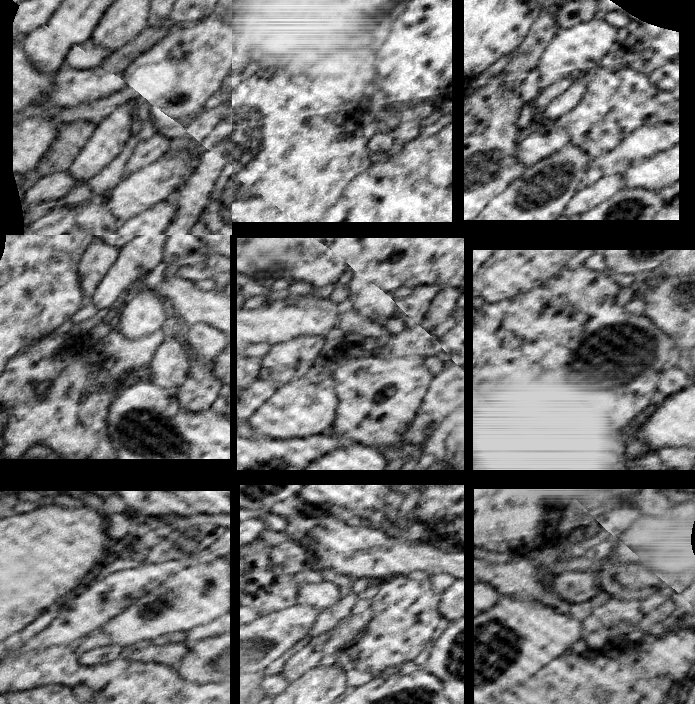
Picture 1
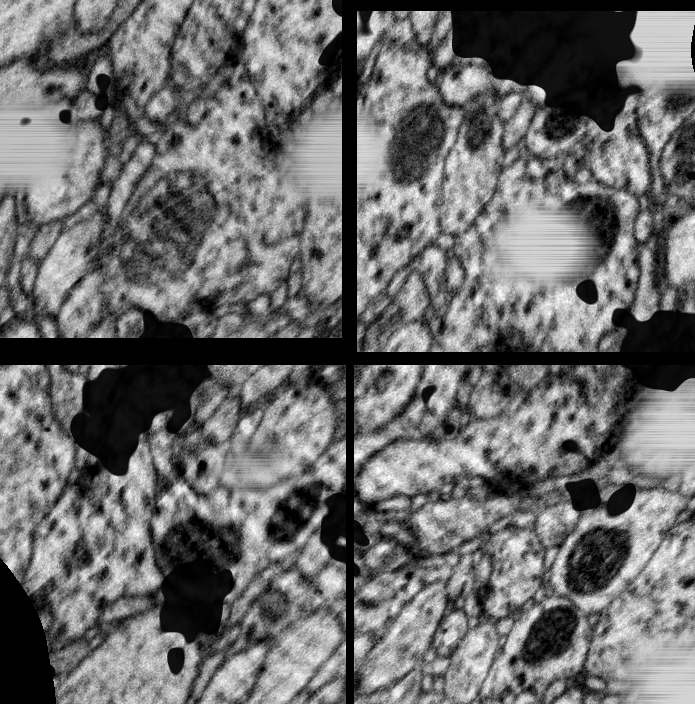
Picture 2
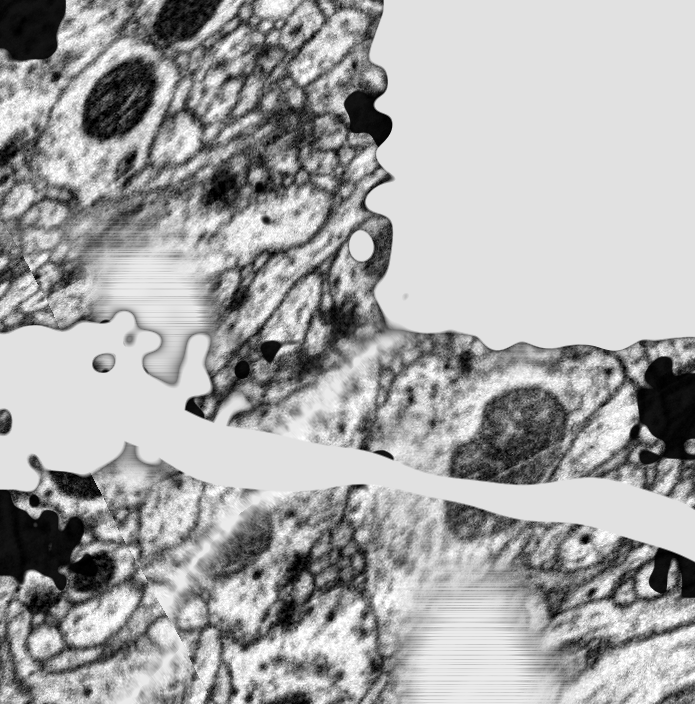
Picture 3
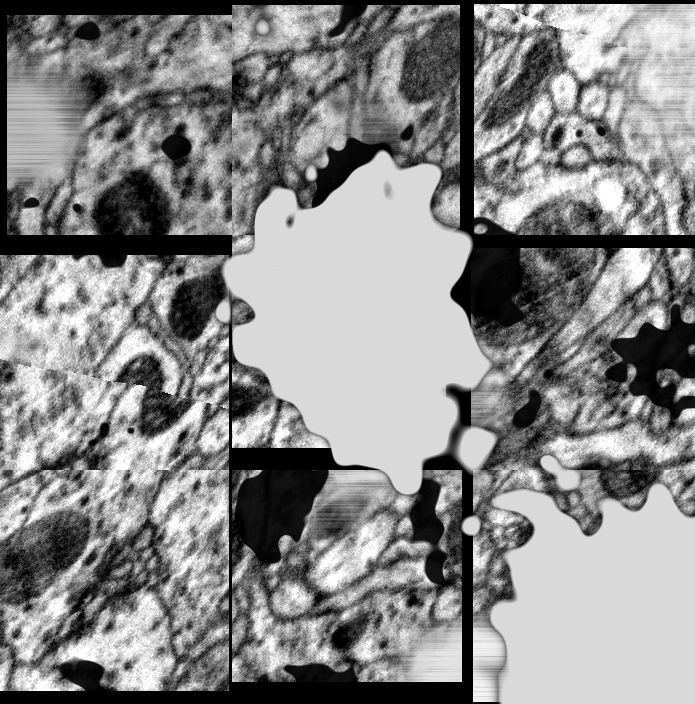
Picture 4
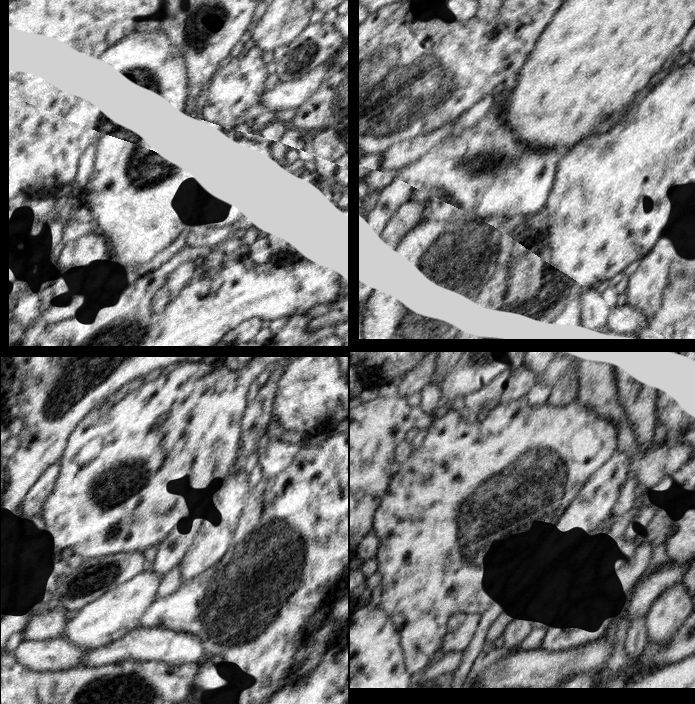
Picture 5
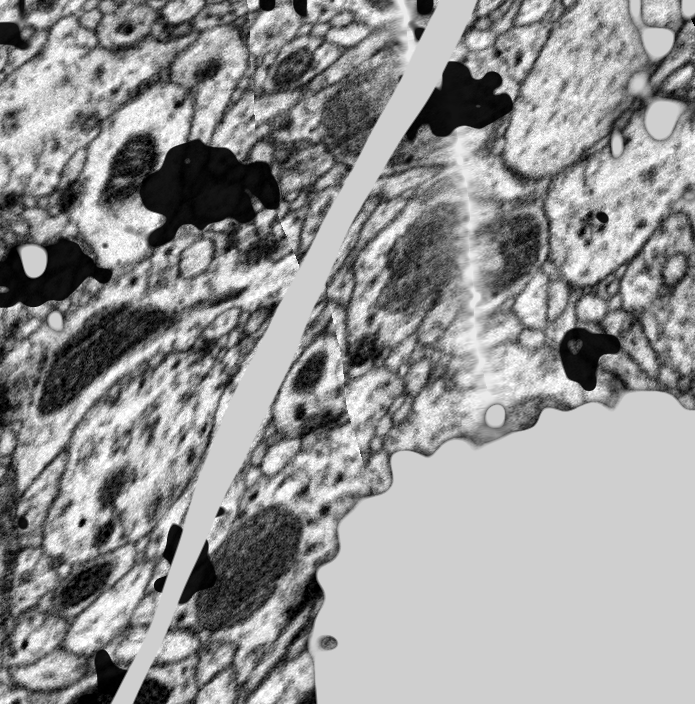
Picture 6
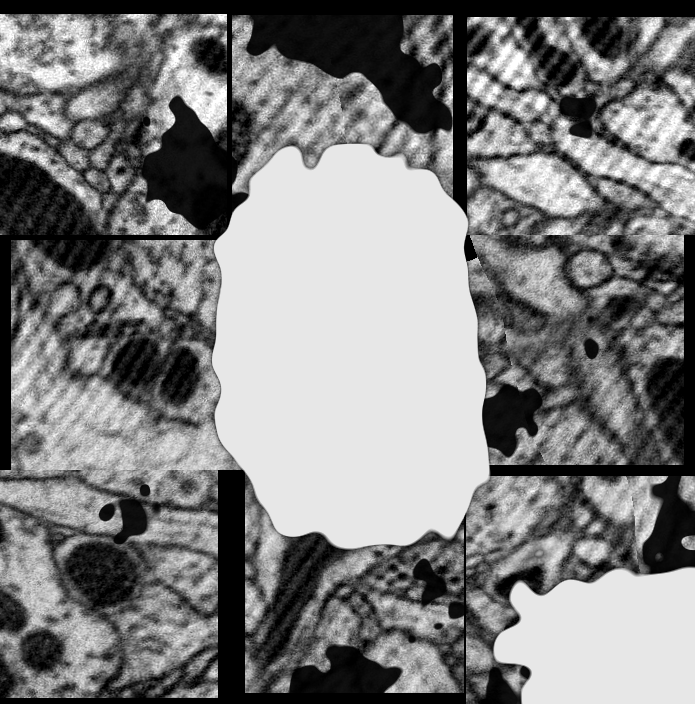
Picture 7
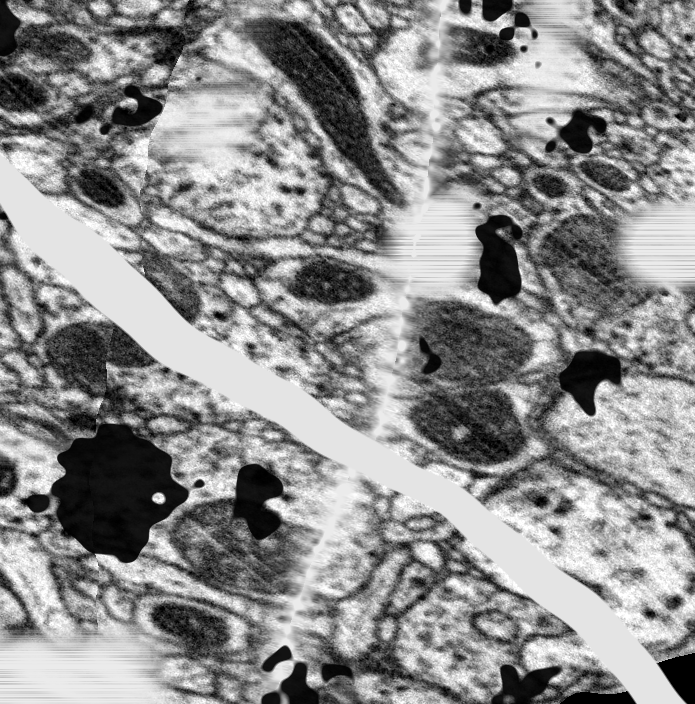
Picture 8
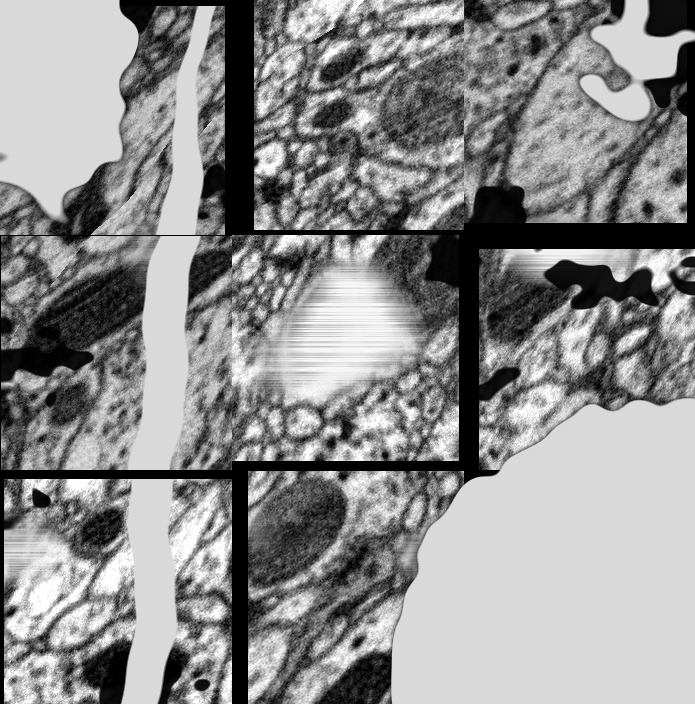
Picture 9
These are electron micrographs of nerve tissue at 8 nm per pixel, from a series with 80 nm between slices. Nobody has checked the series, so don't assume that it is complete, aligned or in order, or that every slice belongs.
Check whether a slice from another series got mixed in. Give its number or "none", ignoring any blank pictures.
7

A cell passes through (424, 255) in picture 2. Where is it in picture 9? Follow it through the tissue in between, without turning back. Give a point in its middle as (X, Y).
(301, 424)

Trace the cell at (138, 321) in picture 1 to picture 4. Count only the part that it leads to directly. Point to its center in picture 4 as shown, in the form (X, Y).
(593, 100)

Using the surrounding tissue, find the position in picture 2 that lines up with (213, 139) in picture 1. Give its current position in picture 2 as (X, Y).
(127, 219)

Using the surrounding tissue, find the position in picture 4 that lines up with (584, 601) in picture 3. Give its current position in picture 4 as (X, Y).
(619, 416)

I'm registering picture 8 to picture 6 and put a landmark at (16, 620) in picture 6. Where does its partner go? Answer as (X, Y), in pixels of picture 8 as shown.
(36, 140)

